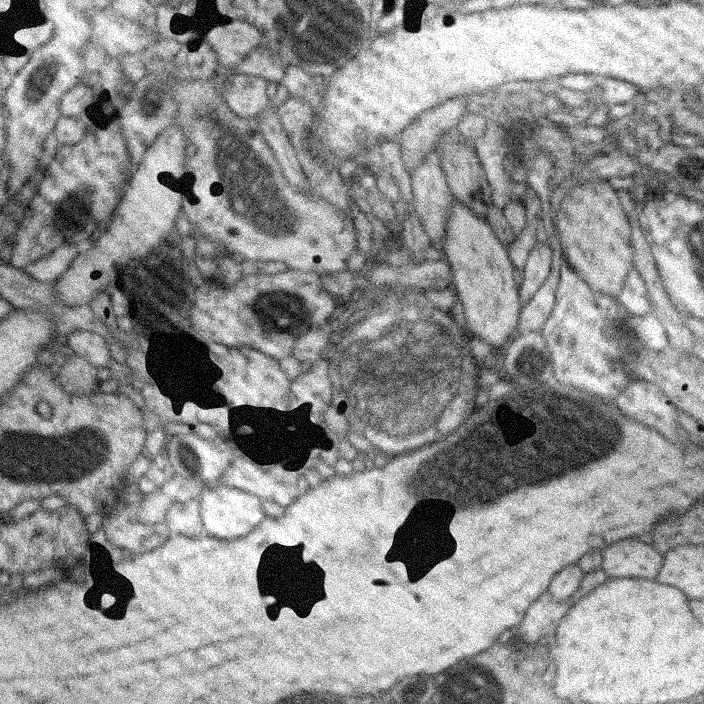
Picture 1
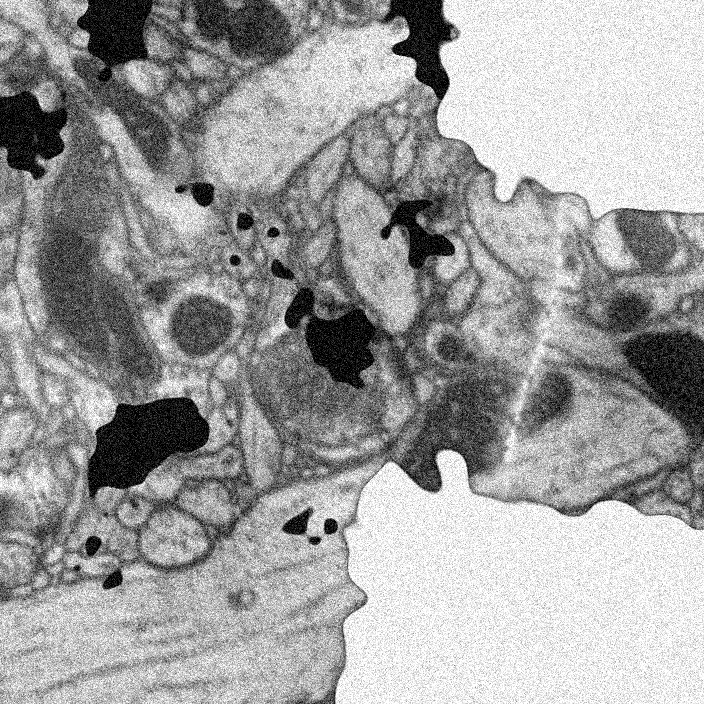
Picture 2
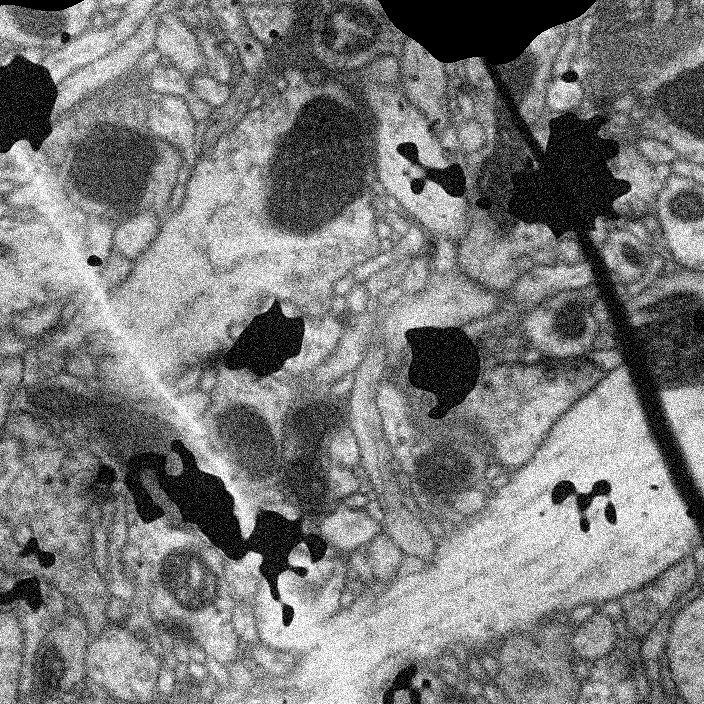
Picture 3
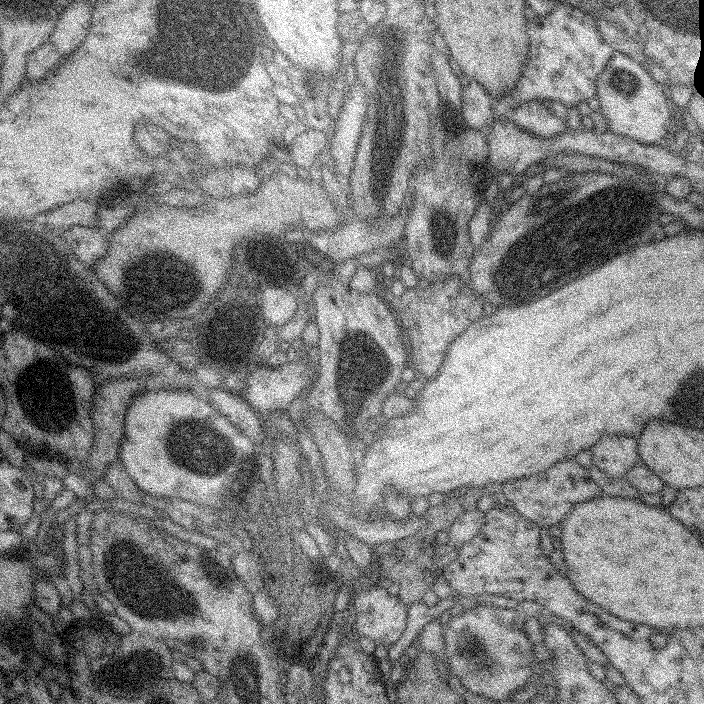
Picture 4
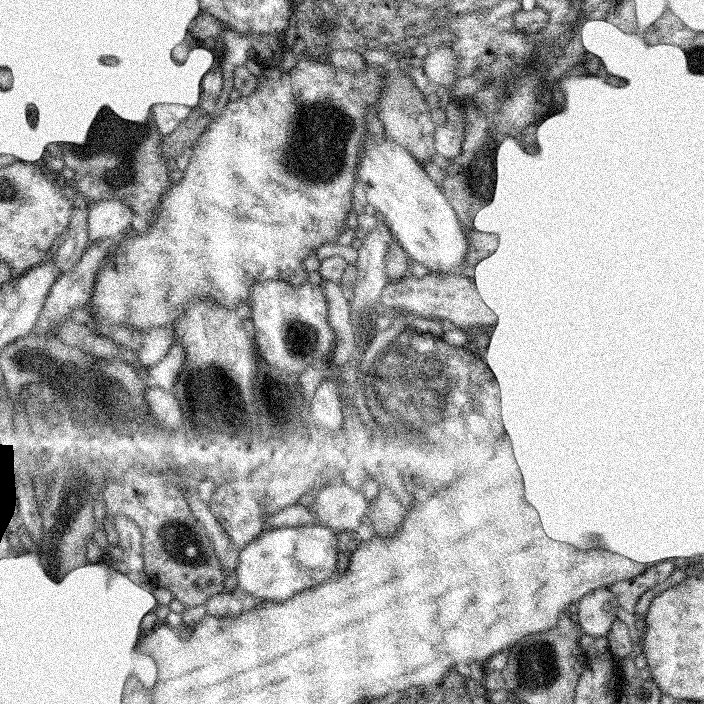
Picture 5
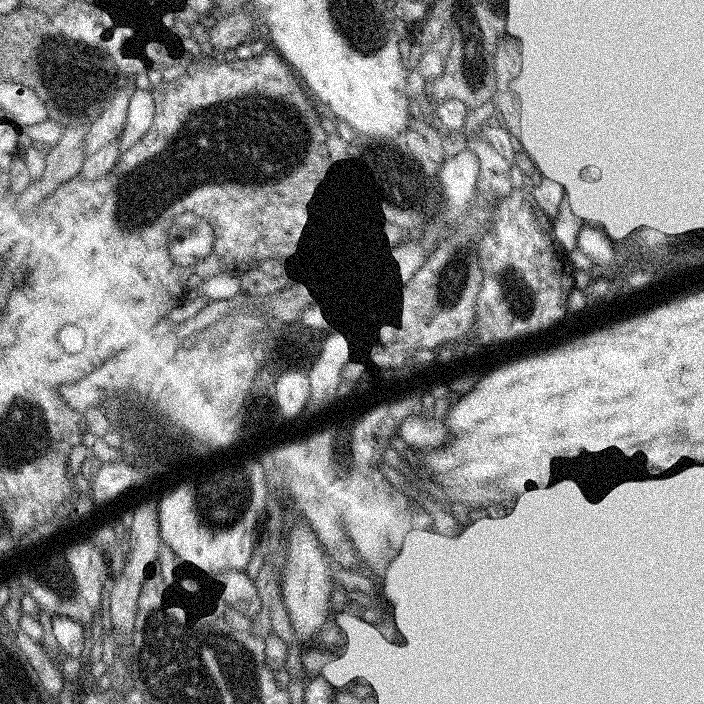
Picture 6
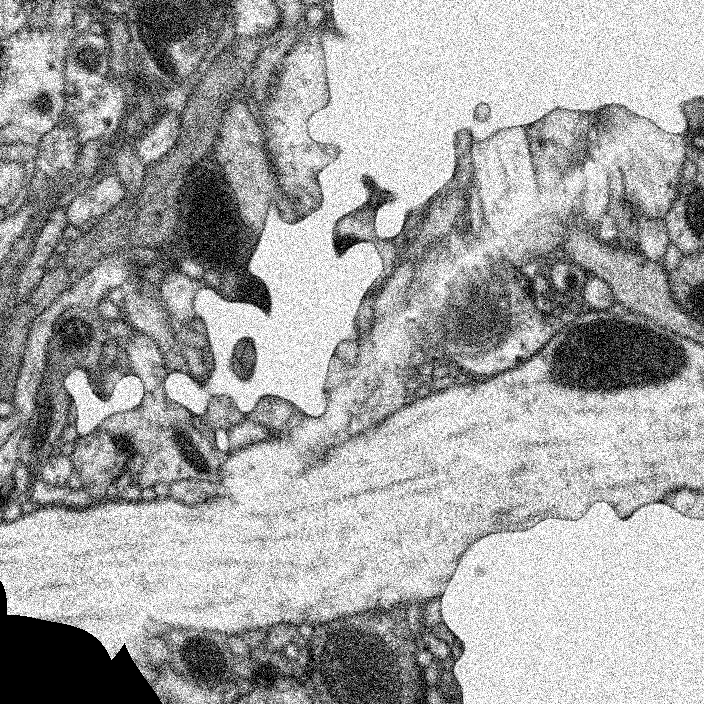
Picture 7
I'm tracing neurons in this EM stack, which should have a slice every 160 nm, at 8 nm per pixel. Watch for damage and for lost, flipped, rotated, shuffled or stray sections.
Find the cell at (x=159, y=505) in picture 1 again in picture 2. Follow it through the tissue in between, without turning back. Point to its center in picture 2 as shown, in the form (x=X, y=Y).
(x=133, y=513)

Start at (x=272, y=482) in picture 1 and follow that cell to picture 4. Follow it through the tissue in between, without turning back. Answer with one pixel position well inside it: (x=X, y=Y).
(x=270, y=390)

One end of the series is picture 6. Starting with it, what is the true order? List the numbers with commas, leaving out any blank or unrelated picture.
6, 4, 3, 5, 7, 2, 1

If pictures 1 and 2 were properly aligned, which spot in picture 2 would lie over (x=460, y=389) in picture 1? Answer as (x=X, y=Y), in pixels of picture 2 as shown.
(x=385, y=392)

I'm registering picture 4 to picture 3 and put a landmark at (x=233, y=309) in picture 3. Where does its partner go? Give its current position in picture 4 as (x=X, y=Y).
(x=145, y=136)

